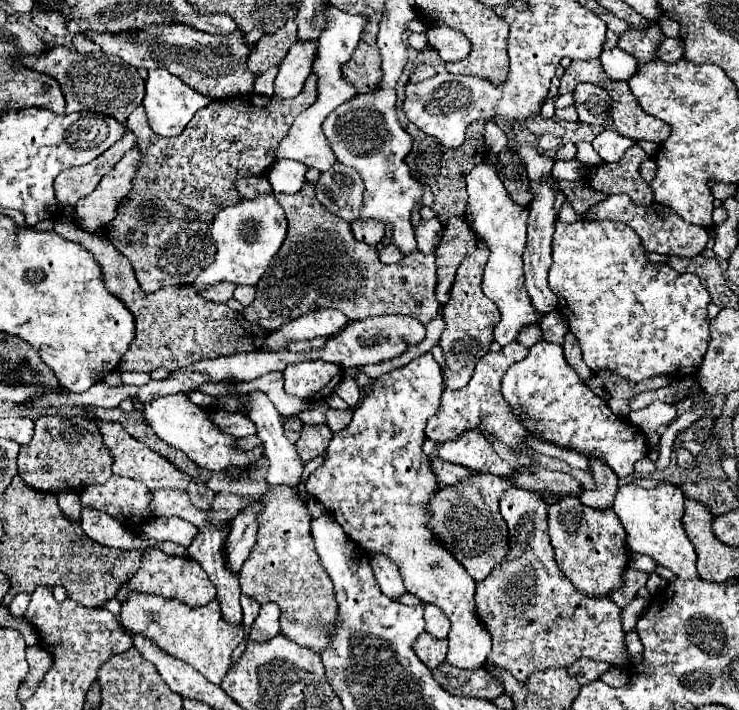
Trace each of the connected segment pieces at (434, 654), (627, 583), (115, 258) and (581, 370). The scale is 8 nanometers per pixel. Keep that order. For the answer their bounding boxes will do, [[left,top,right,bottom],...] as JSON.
[[414,632,448,670],[610,570,648,608],[56,220,268,372],[562,332,592,380]]

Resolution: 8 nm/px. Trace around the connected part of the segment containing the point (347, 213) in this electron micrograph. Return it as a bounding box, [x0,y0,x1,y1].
[316,162,364,222]

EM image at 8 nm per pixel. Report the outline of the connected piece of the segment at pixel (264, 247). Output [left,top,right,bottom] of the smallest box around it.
[194,194,286,286]

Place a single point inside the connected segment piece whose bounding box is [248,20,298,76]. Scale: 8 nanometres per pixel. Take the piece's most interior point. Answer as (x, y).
(271, 49)

